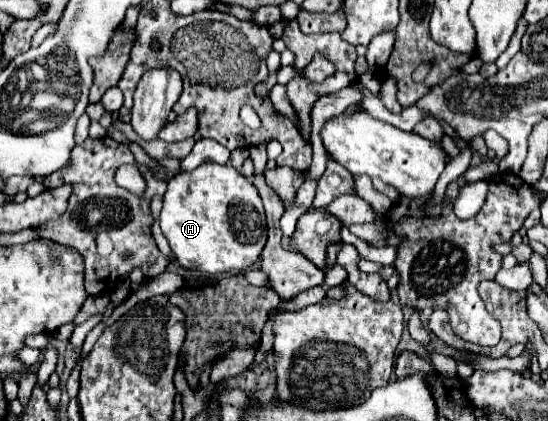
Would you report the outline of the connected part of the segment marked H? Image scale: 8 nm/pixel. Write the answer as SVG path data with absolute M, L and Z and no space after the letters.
M204 163L194 171L180 173L168 181L168 189L164 193L164 207L158 217L164 237L170 243L170 249L176 261L190 271L200 271L208 275L216 273L242 273L250 269L266 243L266 217L260 195L250 179L242 177L230 165Z

